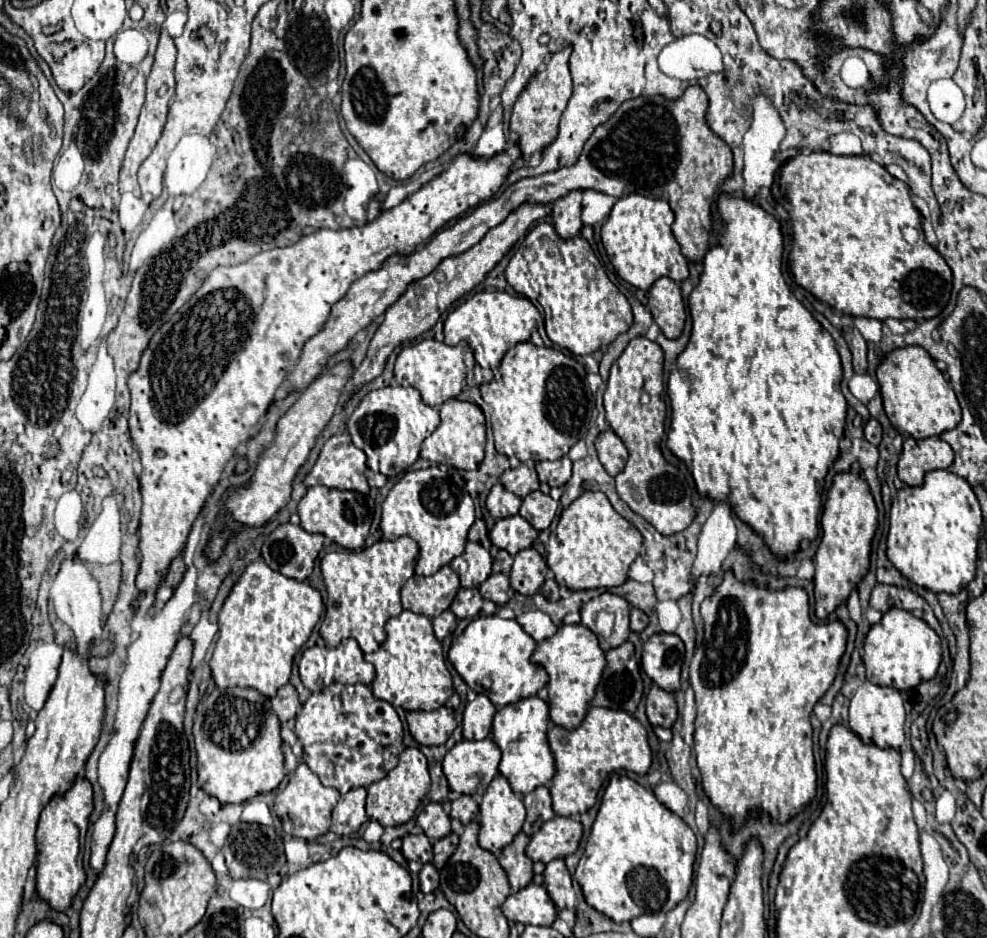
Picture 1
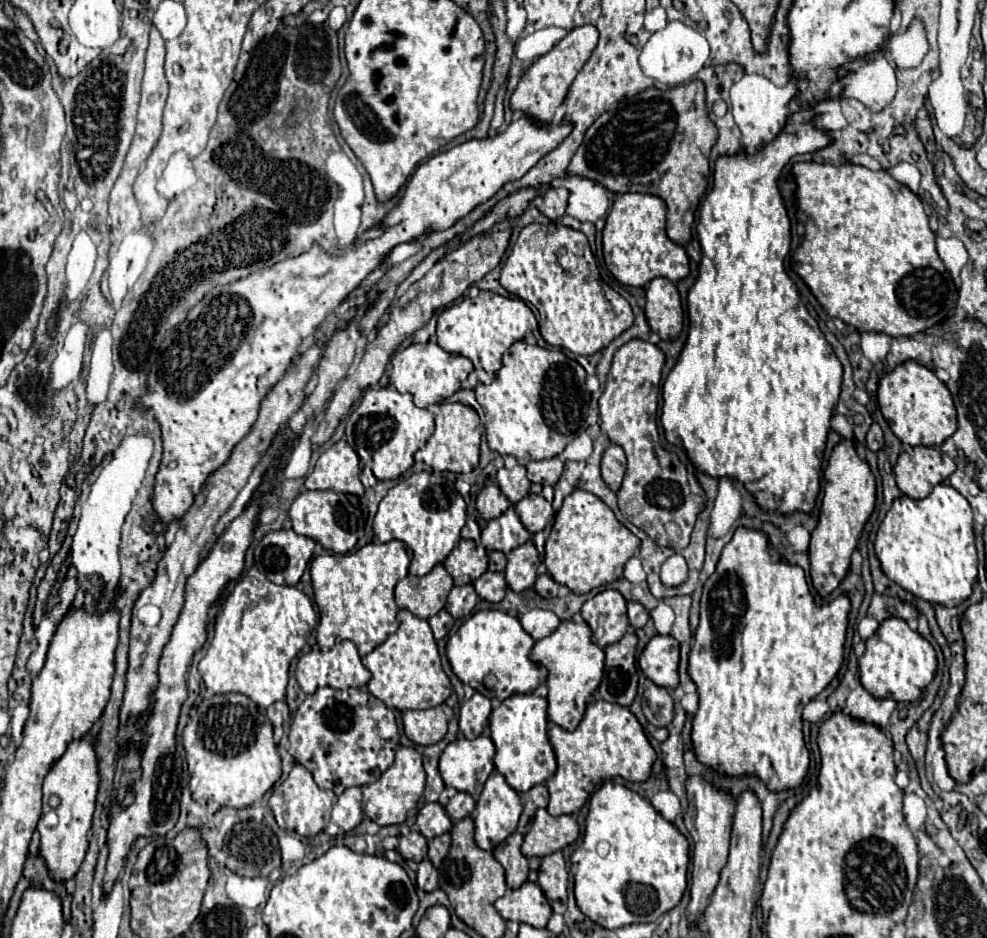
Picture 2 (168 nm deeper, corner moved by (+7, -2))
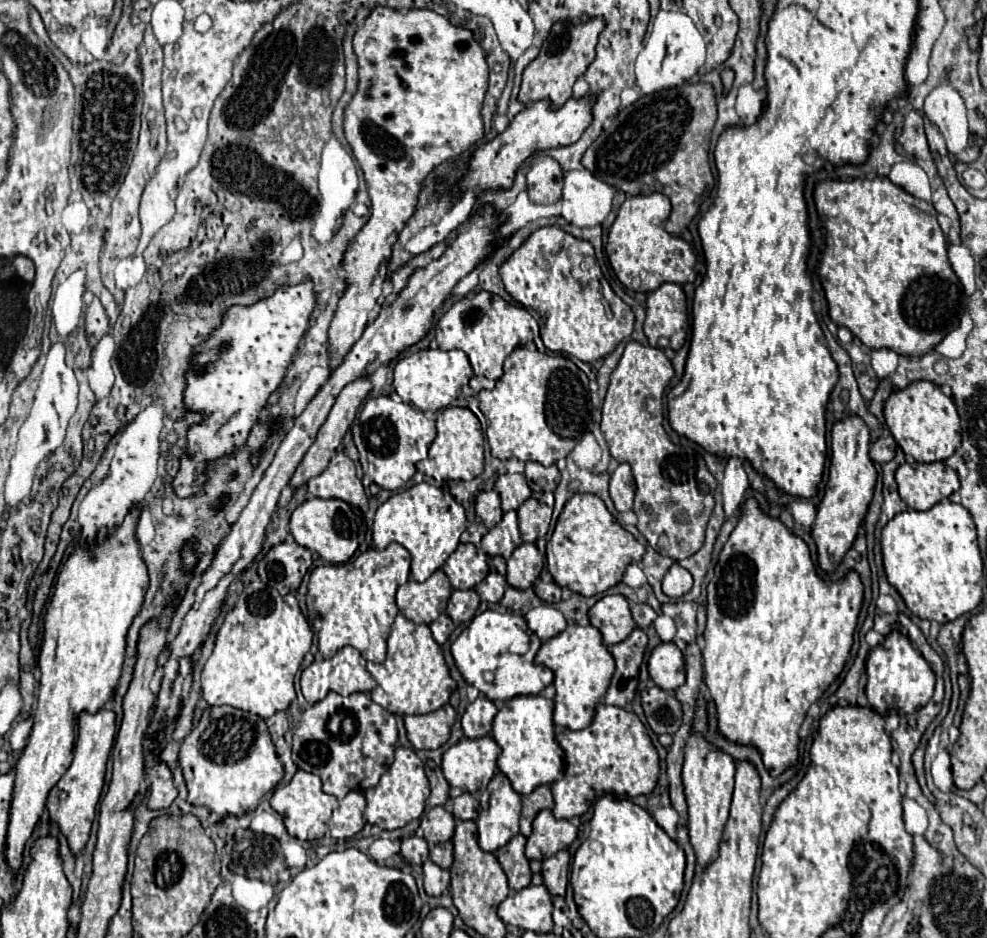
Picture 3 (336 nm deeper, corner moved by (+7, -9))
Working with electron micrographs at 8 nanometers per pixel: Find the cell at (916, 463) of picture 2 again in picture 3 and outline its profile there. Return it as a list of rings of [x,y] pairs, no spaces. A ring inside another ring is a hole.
[[[944,462],[902,464],[896,470],[898,494],[912,510],[930,510],[960,488],[958,474]]]

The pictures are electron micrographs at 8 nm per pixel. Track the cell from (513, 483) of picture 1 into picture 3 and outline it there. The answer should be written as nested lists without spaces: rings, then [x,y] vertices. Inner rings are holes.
[[[502,474],[498,476],[494,490],[500,494],[502,498],[502,510],[516,510],[522,502],[526,502],[530,498],[530,488],[526,484],[526,478],[522,474]]]

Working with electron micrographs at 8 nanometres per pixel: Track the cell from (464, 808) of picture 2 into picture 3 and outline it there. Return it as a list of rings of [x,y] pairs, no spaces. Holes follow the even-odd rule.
[[[464,792],[458,798],[454,798],[452,814],[458,820],[476,820],[478,818],[478,808],[480,808],[480,802],[476,800],[476,796],[472,796],[470,792]]]

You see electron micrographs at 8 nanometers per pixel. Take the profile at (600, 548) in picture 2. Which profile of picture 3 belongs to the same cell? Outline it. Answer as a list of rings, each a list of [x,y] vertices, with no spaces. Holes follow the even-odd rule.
[[[574,494],[554,528],[546,546],[548,572],[562,586],[582,596],[602,594],[624,576],[624,570],[632,562],[640,562],[646,548],[624,530],[618,520],[608,512],[606,504],[594,494]]]

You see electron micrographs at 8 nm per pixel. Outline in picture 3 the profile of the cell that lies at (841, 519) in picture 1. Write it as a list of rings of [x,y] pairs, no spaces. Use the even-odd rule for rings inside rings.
[[[848,416],[846,420],[838,420],[832,428],[832,458],[830,458],[830,474],[826,482],[826,492],[822,502],[818,504],[818,516],[812,528],[812,536],[818,548],[818,564],[822,570],[832,572],[844,558],[846,550],[852,546],[860,522],[866,516],[868,504],[874,494],[876,484],[876,468],[868,456],[870,448],[870,432],[866,422],[860,416]]]

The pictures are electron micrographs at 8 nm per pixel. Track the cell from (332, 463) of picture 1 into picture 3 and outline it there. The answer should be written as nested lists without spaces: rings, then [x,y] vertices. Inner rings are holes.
[[[336,452],[332,456],[328,468],[320,476],[316,476],[308,482],[308,492],[310,492],[310,496],[316,496],[316,498],[338,498],[338,500],[344,500],[344,502],[358,506],[358,508],[368,504],[366,494],[364,494],[364,486],[362,486],[360,478],[356,476],[356,466],[344,452]]]

